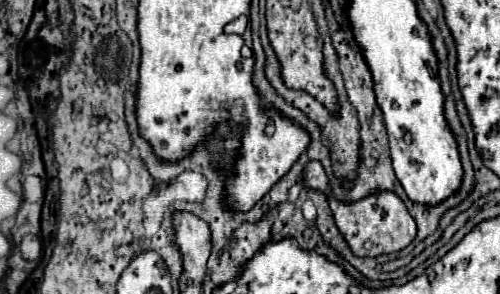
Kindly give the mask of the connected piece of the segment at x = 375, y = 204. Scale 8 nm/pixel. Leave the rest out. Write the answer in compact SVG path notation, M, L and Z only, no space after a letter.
M320 161L308 163L304 181L306 181L306 187L324 191L324 193L327 193L329 203L335 203L335 208L330 209L339 231L348 241L354 255L358 255L358 257L378 257L382 253L396 253L396 251L404 249L406 245L410 245L412 239L416 237L416 223L410 217L404 201L396 193L378 191L378 193L372 193L372 195L368 195L360 201L354 201L354 203L340 202L333 197L329 187L328 175L326 175Z

